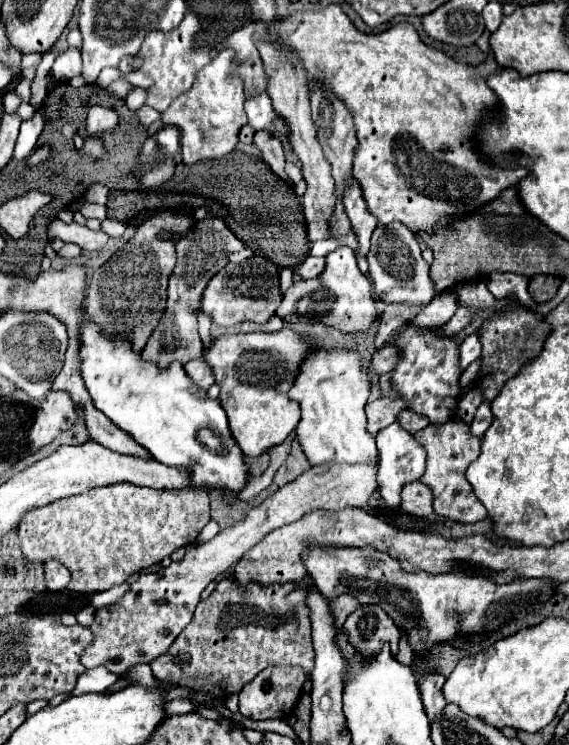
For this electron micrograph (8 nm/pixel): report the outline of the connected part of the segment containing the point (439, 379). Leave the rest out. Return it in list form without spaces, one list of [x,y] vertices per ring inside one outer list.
[[[400,326],[400,336],[396,340],[396,346],[400,346],[400,364],[394,370],[392,376],[392,388],[400,394],[400,398],[410,402],[408,410],[414,410],[418,414],[424,414],[430,418],[430,424],[444,424],[454,416],[454,408],[458,406],[462,398],[460,390],[460,368],[458,368],[458,344],[454,338],[442,338],[434,328],[406,328]]]

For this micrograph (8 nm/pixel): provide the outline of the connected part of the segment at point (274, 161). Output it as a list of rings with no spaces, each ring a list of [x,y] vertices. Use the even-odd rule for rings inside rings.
[[[258,130],[254,134],[254,144],[260,148],[262,158],[270,164],[276,174],[284,174],[284,150],[282,142],[270,134],[270,130]]]

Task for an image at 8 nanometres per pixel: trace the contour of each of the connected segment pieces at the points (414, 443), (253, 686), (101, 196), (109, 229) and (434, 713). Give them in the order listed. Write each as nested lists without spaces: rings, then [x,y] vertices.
[[[398,422],[390,424],[388,428],[380,430],[376,436],[378,454],[380,454],[380,468],[378,468],[378,494],[382,496],[382,502],[396,510],[400,508],[400,492],[404,484],[418,482],[426,470],[426,450],[424,446],[414,438],[412,432],[404,430]]]
[[[278,666],[262,670],[250,684],[242,688],[240,696],[240,714],[250,720],[266,720],[266,718],[288,718],[294,712],[294,706],[300,698],[300,690],[306,676],[298,666]]]
[[[92,184],[87,188],[84,194],[84,200],[95,204],[105,205],[108,200],[108,194],[109,189],[107,189],[106,186]]]
[[[106,218],[106,220],[102,220],[102,230],[104,230],[108,236],[122,236],[122,234],[128,230],[128,226],[122,224],[122,222],[118,222],[118,220]]]
[[[424,674],[420,680],[420,692],[422,692],[422,702],[426,708],[426,714],[430,720],[438,718],[442,714],[442,706],[446,704],[444,694],[444,676],[442,674]]]

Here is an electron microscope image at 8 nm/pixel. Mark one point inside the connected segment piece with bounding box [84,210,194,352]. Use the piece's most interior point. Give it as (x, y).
(128, 293)

